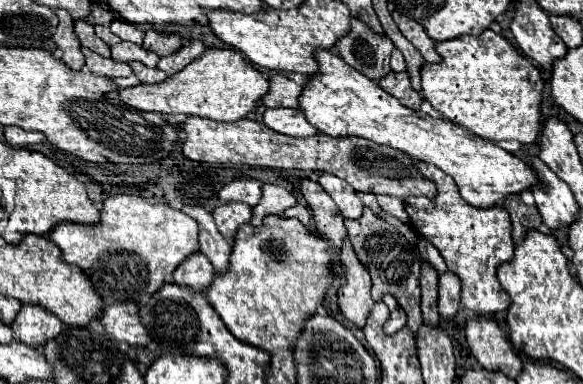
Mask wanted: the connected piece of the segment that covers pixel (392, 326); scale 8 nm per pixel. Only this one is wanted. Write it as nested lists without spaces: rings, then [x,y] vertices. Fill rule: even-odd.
[[[385,295],[383,301],[387,303],[387,307],[389,307],[389,311],[391,311],[389,321],[385,323],[385,333],[387,333],[387,335],[395,335],[401,327],[405,327],[405,323],[407,323],[407,313],[399,307],[399,303],[397,303],[397,299],[395,299],[393,295]]]

